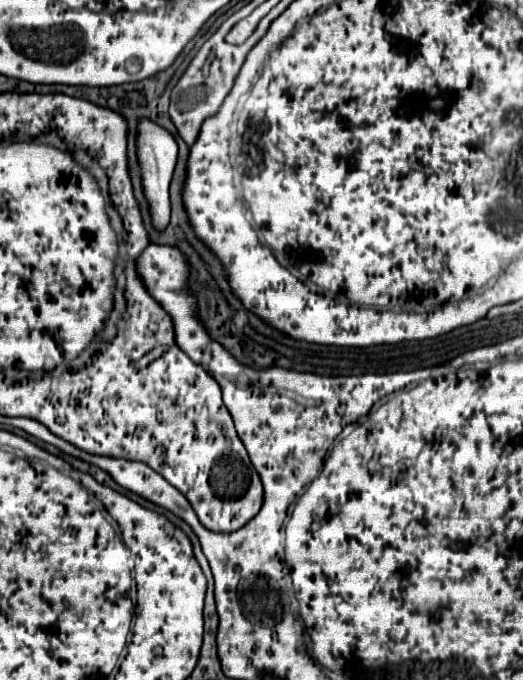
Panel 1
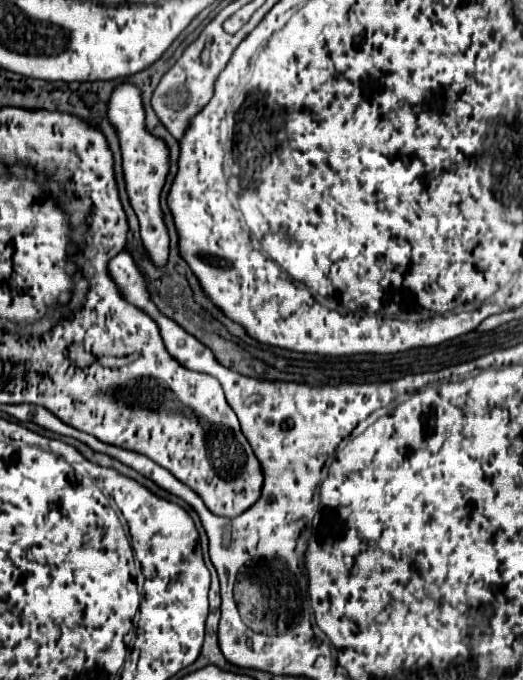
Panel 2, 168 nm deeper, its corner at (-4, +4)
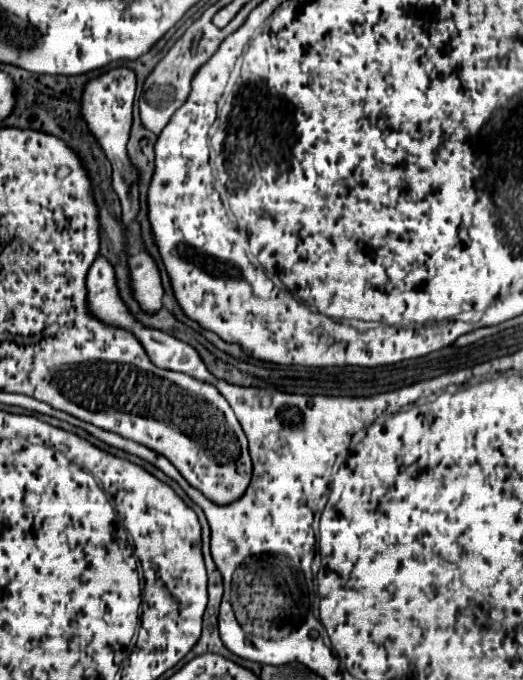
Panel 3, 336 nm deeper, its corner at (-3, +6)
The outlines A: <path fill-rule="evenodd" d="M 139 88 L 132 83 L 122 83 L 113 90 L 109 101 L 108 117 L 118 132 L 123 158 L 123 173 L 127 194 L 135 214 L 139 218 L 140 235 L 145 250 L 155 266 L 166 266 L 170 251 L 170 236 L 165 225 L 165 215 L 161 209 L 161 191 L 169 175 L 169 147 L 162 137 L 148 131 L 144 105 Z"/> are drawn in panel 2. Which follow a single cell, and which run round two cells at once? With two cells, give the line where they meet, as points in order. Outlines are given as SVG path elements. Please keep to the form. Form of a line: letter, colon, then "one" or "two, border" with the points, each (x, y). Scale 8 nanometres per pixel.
A: one

